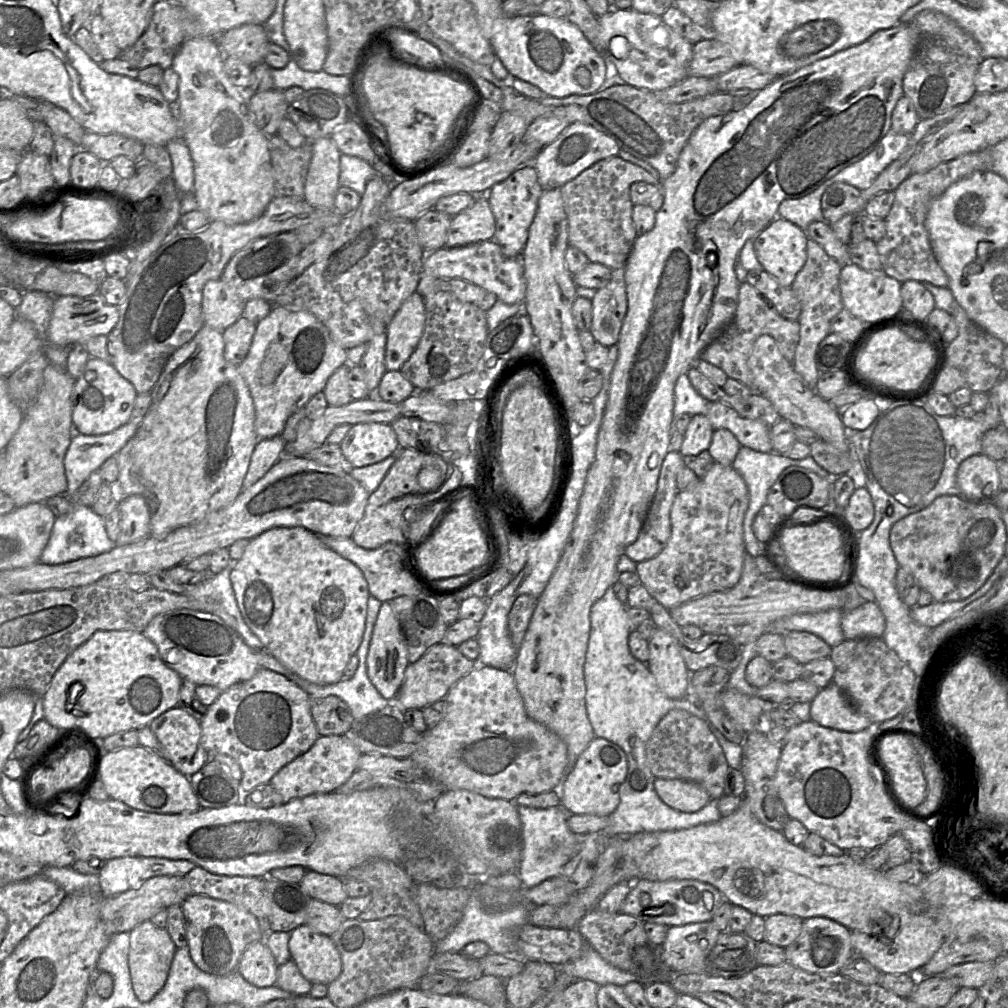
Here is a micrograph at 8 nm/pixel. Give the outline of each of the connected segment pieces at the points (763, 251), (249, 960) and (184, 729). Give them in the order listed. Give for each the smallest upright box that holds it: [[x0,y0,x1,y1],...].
[[754,217,808,287],[237,940,278,988],[148,708,209,777]]

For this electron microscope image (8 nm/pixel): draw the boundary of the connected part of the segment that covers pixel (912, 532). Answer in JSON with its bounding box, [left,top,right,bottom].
[890,495,1007,601]

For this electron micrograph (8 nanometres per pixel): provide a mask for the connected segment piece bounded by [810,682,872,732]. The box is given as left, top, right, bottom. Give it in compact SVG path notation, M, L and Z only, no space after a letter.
M833 682L820 689L810 702L810 719L821 726L846 732L859 732L872 726Z

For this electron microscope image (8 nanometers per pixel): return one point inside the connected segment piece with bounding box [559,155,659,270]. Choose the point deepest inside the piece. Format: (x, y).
(597, 202)

